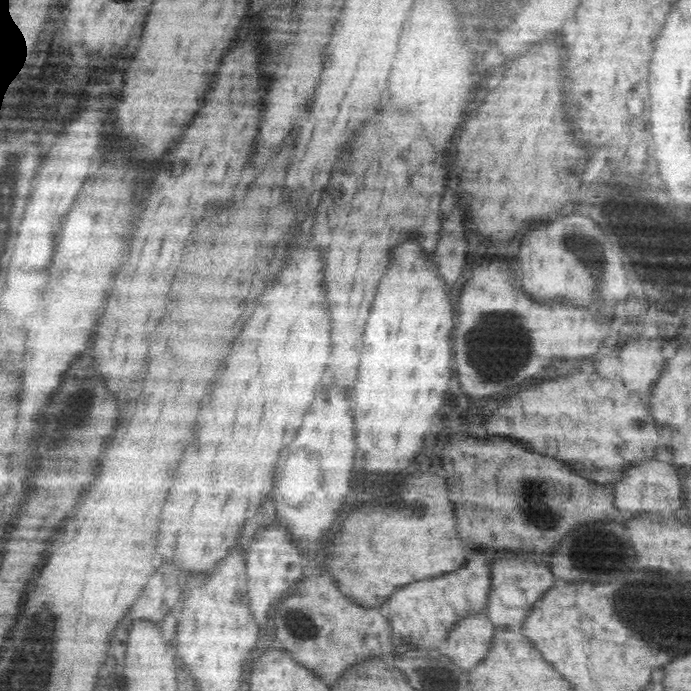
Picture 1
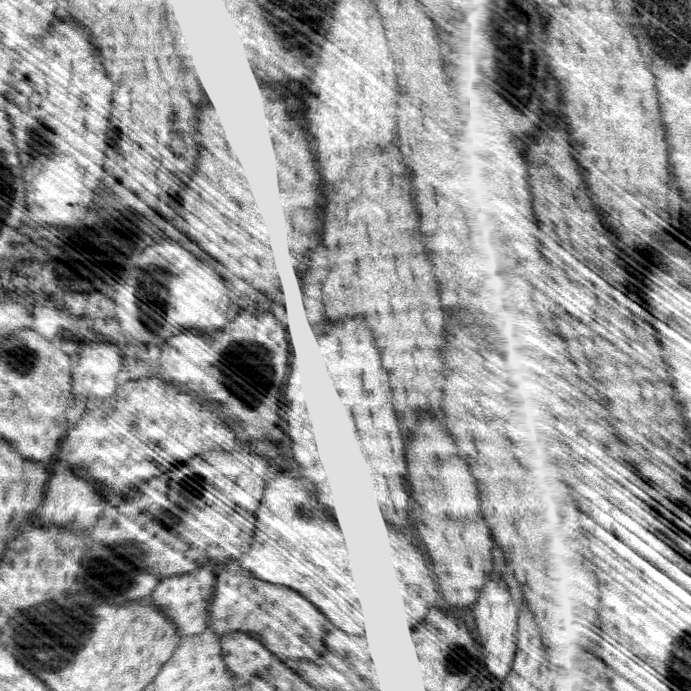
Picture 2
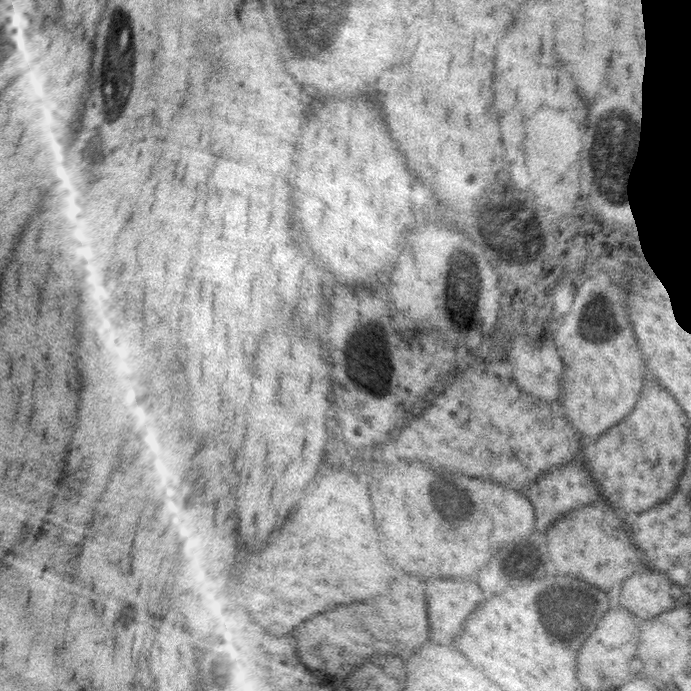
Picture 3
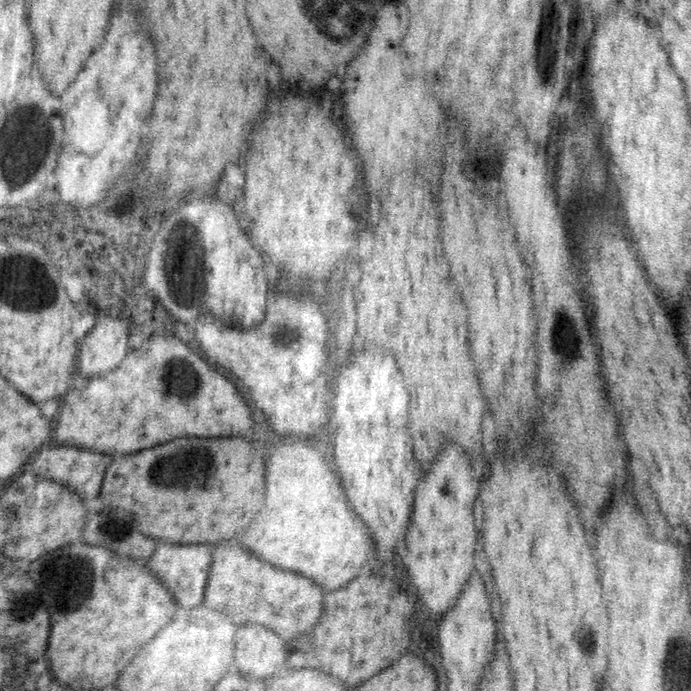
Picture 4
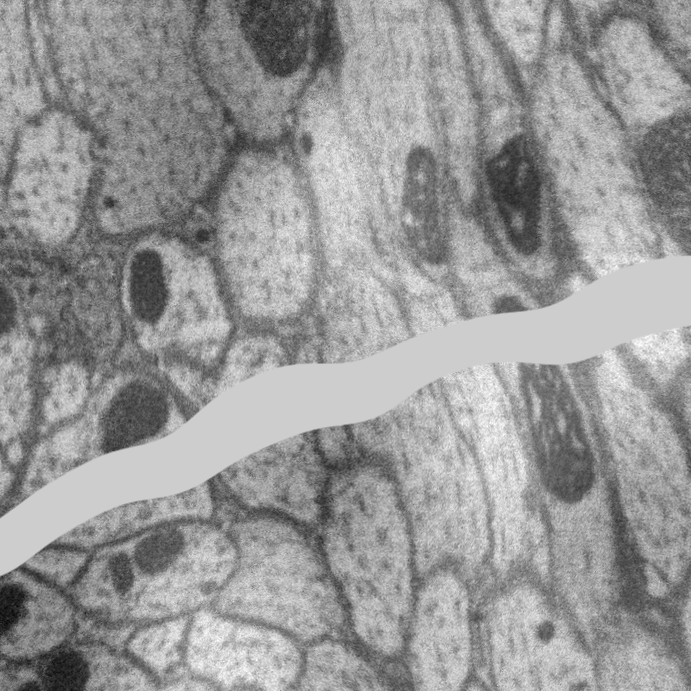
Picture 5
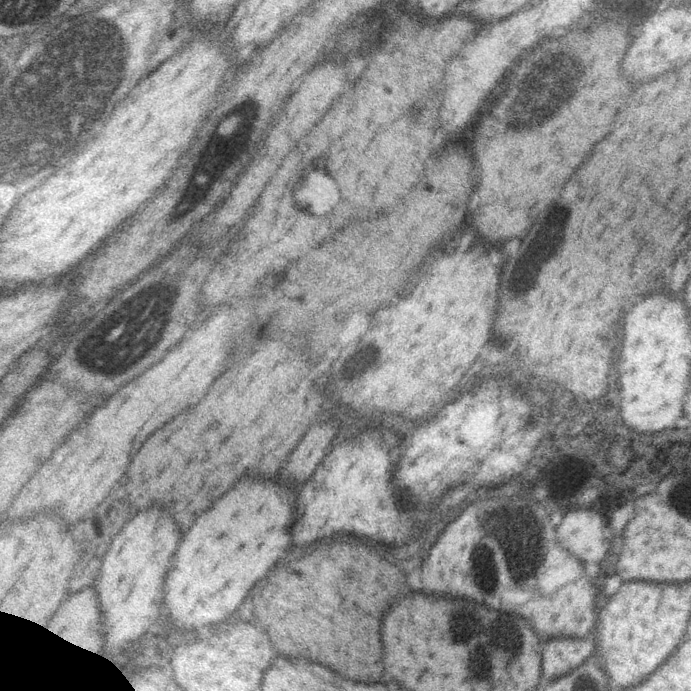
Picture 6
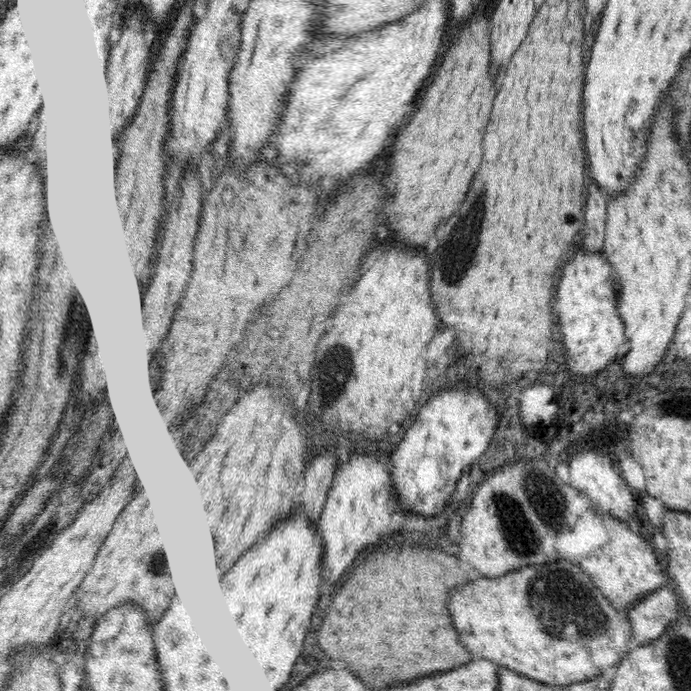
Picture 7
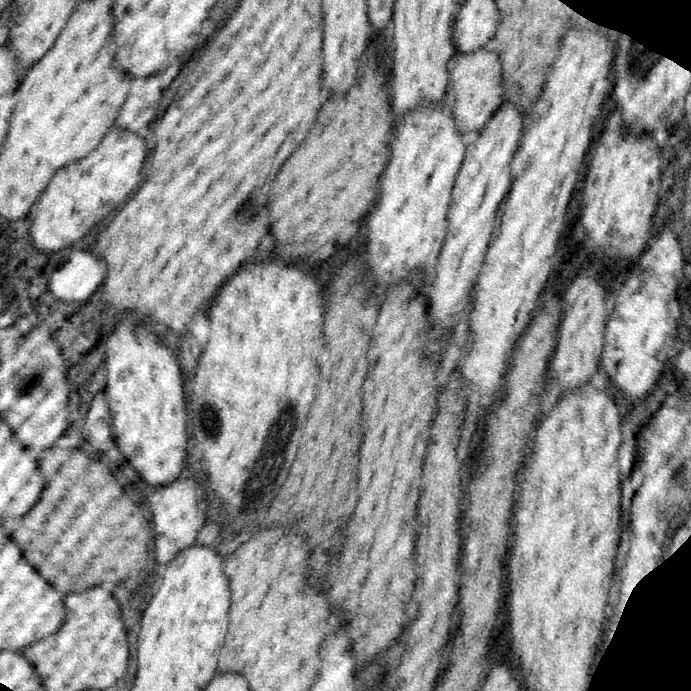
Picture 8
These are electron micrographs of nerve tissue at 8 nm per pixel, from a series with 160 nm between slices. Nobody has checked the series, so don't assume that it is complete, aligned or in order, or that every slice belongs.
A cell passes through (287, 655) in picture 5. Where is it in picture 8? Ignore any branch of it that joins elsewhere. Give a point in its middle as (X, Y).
(7, 604)

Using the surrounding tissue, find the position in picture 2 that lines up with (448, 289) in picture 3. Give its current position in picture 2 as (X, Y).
(164, 298)

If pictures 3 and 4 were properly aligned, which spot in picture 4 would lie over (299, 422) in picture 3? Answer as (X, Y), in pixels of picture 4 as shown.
(356, 395)

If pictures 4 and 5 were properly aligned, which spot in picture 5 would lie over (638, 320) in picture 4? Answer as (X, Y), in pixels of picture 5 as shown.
(617, 358)

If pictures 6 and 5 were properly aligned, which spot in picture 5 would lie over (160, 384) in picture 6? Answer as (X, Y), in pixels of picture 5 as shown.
(508, 482)

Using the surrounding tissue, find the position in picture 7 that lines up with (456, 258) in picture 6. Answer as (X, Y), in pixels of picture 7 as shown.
(388, 244)

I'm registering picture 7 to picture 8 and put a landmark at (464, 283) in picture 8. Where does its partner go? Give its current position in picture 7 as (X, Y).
(231, 192)

